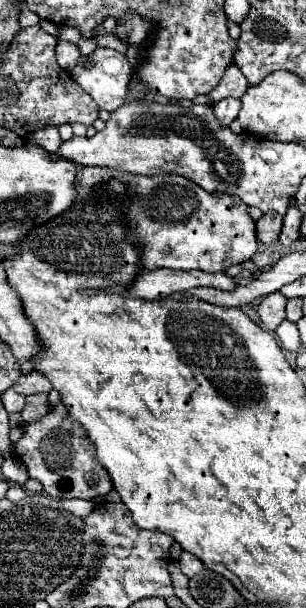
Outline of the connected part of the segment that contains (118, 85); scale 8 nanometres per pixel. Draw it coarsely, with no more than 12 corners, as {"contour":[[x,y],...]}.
{"contour":[[117,50],[81,56],[71,74],[107,112],[127,102],[133,68]]}

